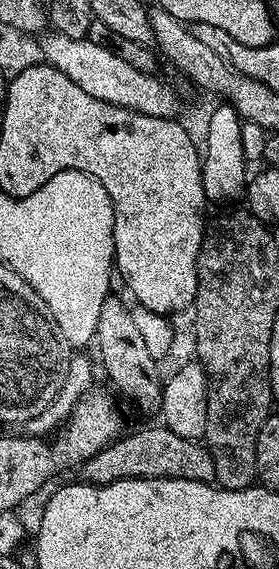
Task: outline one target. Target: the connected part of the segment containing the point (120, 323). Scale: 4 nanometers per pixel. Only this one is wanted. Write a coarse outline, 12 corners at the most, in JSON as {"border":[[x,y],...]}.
{"border":[[109,294],[95,347],[111,387],[140,412],[164,393],[129,305]]}

